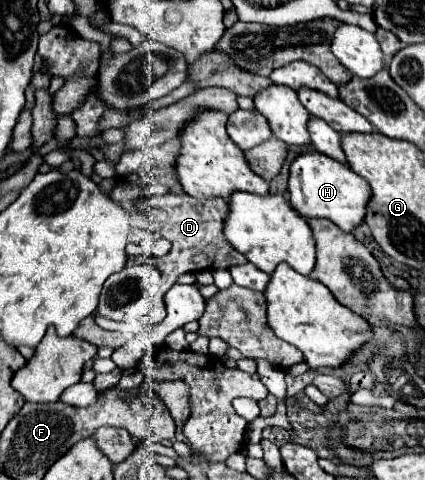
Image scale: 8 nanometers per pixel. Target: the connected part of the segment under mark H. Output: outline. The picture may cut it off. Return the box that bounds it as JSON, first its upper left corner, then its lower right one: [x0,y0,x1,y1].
[288,151,370,231]

